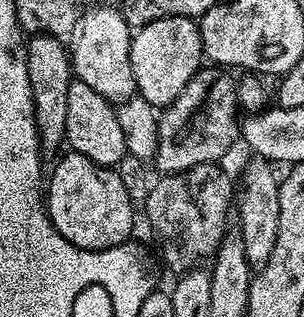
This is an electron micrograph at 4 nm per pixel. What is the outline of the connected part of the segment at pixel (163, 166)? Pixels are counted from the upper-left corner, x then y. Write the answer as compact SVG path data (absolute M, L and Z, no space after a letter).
M214 64L204 65L185 84L181 96L159 114L159 147L153 159L156 171L164 175L181 173L195 165L218 163L241 138L241 107L236 83L230 73Z

